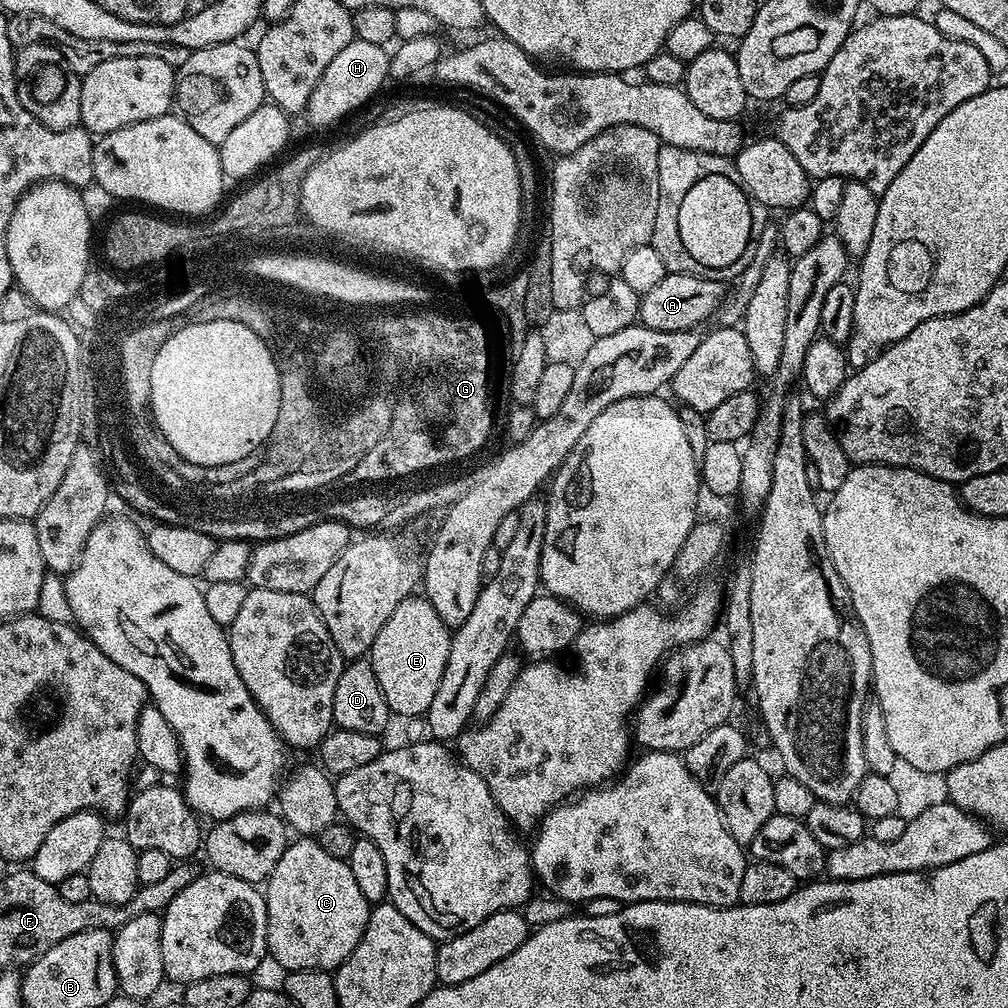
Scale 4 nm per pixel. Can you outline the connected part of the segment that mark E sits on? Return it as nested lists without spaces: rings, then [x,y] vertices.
[[[423,595],[407,596],[398,610],[386,618],[386,626],[382,626],[378,638],[374,638],[370,659],[389,713],[420,717],[427,713],[430,702],[434,702],[438,682],[442,682],[442,670],[446,670],[446,658],[450,658],[451,641],[452,632]]]

